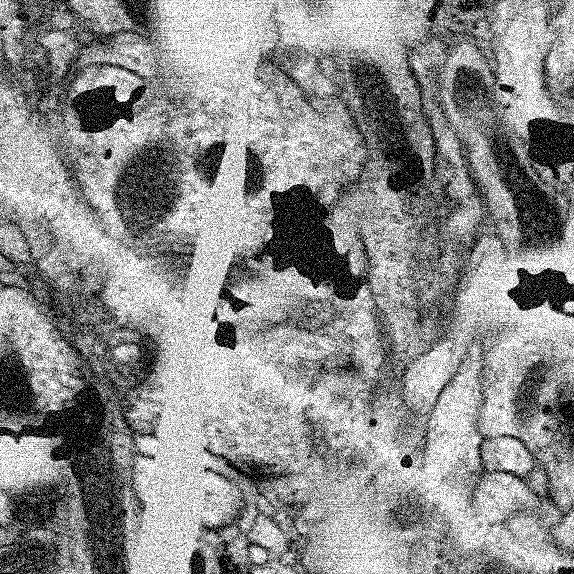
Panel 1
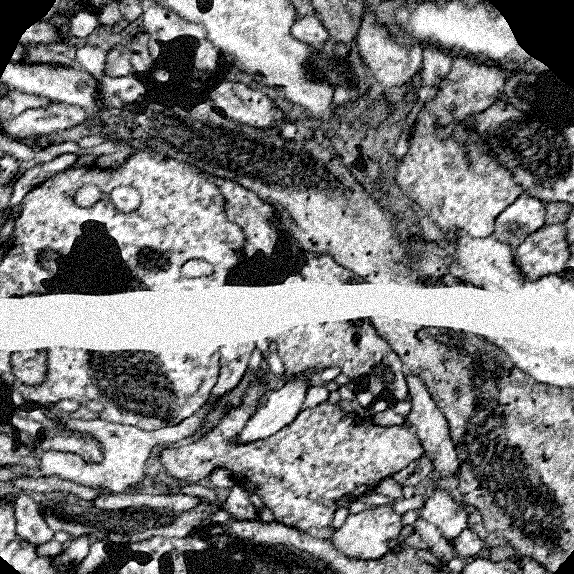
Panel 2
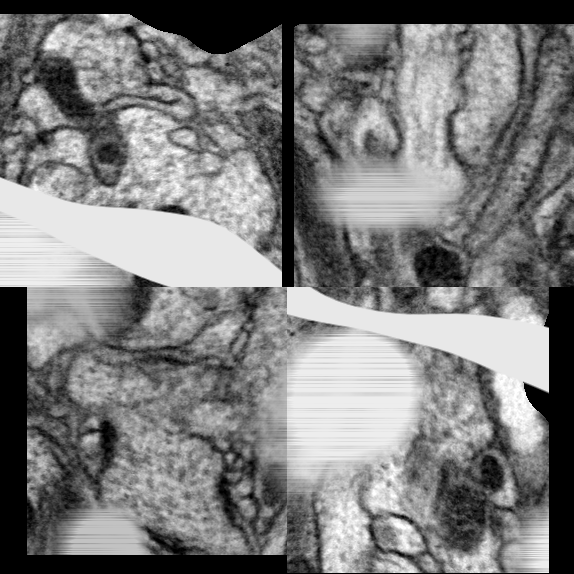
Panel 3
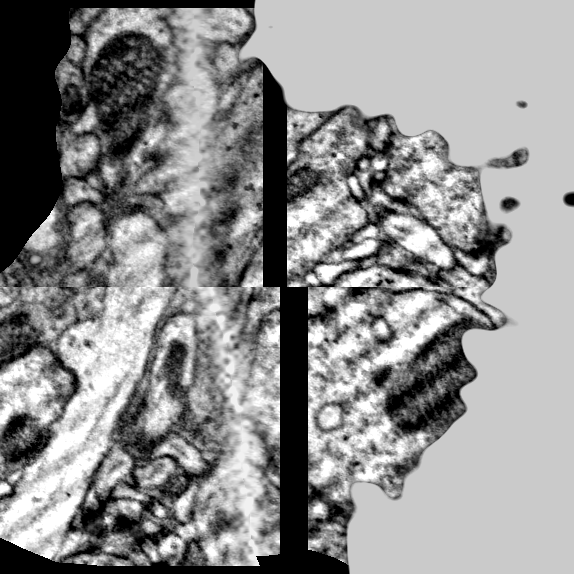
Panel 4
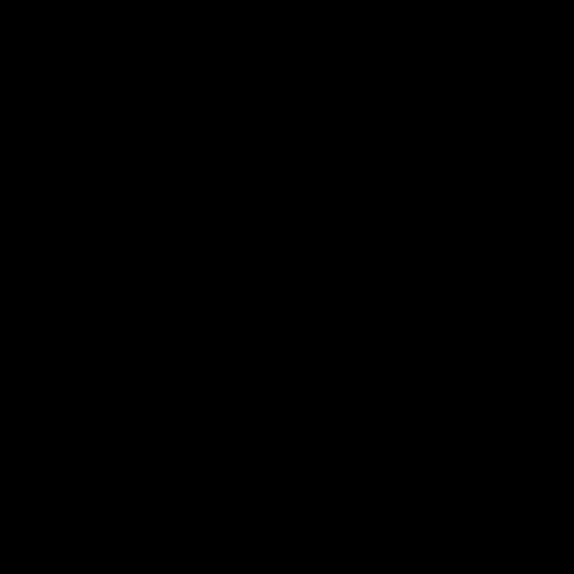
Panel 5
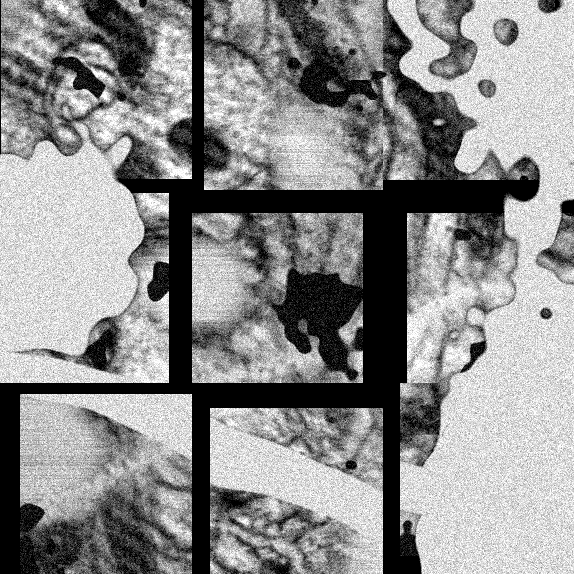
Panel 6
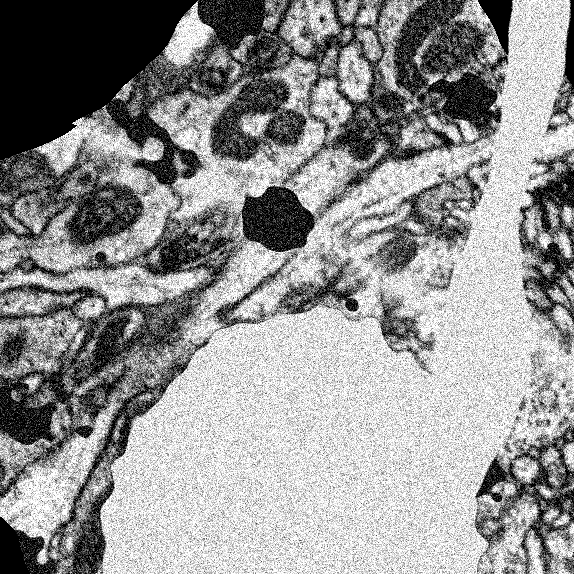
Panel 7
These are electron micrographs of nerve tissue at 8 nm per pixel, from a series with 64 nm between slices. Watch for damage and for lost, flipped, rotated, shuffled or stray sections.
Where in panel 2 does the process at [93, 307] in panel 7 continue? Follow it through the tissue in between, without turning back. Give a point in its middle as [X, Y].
[309, 29]

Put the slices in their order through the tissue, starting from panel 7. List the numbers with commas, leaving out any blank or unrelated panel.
7, 6, 1, 3, 2, 4

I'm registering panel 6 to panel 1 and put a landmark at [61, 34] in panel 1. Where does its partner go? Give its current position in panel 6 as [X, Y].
[39, 42]

